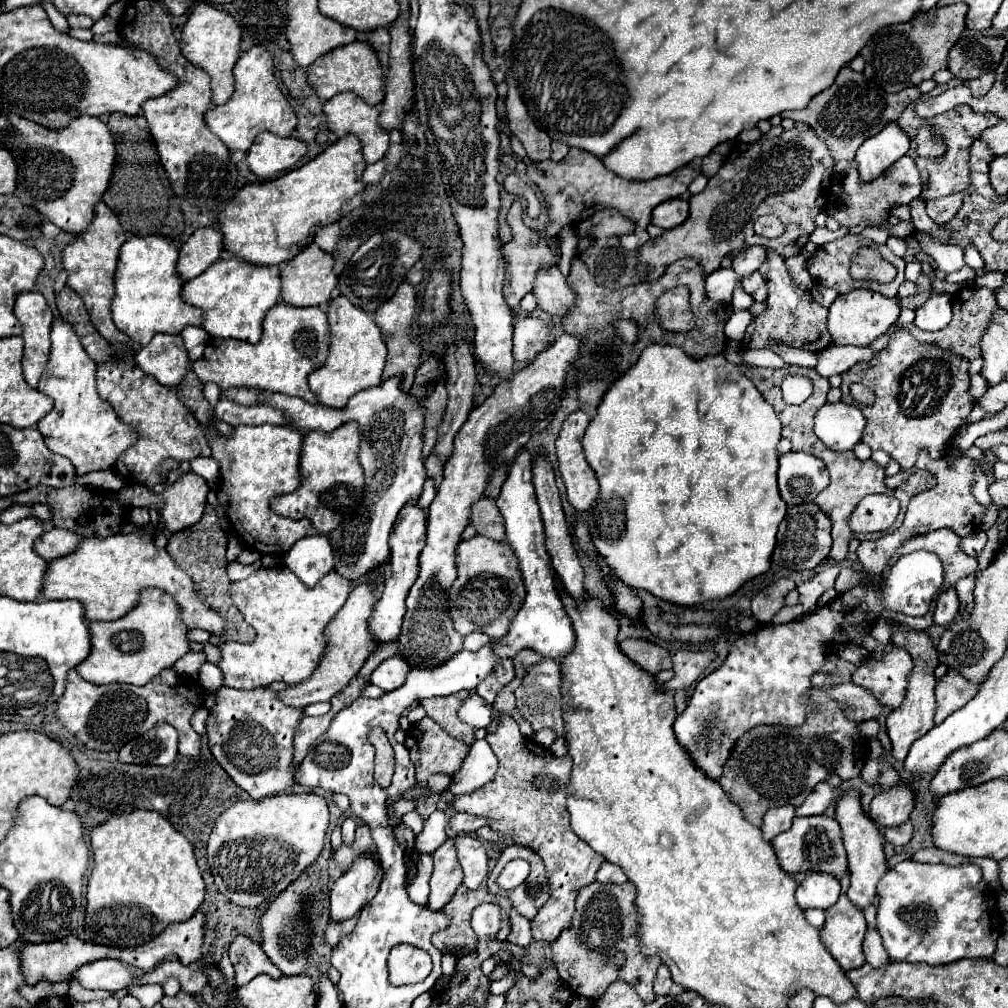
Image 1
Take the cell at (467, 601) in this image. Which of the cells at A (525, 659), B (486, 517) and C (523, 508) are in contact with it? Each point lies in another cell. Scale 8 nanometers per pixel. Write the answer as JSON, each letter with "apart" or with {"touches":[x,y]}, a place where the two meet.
{"A":"apart","B":{"touches":[490,538]},"C":{"touches":[524,589]}}

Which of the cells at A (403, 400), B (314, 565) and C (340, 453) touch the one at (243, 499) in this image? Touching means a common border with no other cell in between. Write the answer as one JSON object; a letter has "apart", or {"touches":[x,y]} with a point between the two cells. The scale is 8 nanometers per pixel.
{"A":{"touches":[294,428]},"B":{"touches":[294,544]},"C":{"touches":[292,491]}}

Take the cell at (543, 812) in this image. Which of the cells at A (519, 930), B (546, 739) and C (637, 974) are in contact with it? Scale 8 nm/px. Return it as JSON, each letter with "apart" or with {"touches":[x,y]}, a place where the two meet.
{"A":{"touches":[530,931]},"B":{"touches":[539,743]},"C":{"touches":[573,911]}}

